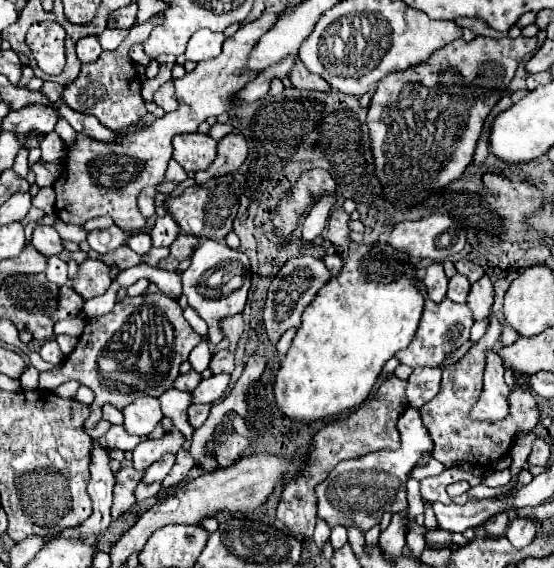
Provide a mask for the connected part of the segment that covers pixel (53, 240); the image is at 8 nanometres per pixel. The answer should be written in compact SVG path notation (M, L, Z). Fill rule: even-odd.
M37 224L31 242L45 256L55 256L55 254L59 254L63 250L61 236L57 234L57 230L53 226L41 226L41 224Z

